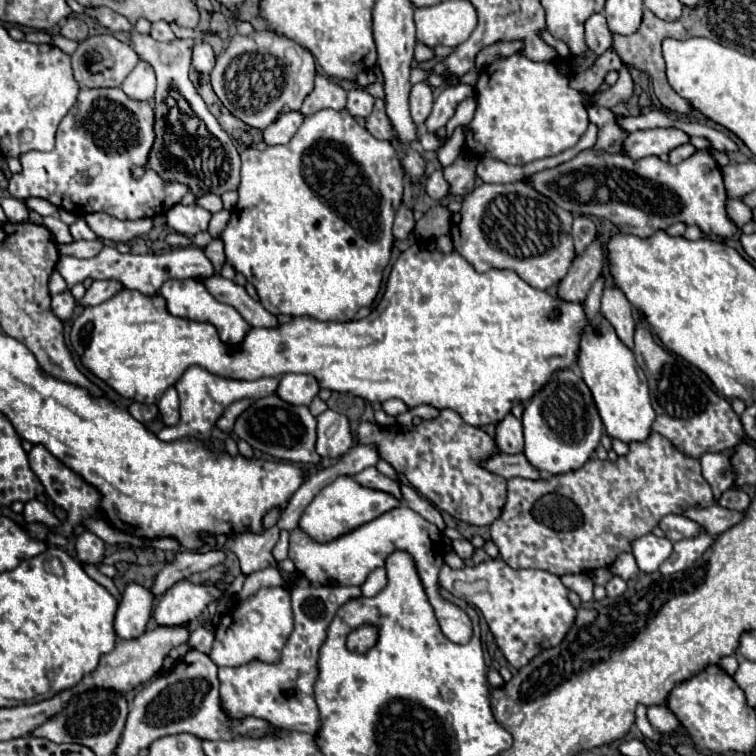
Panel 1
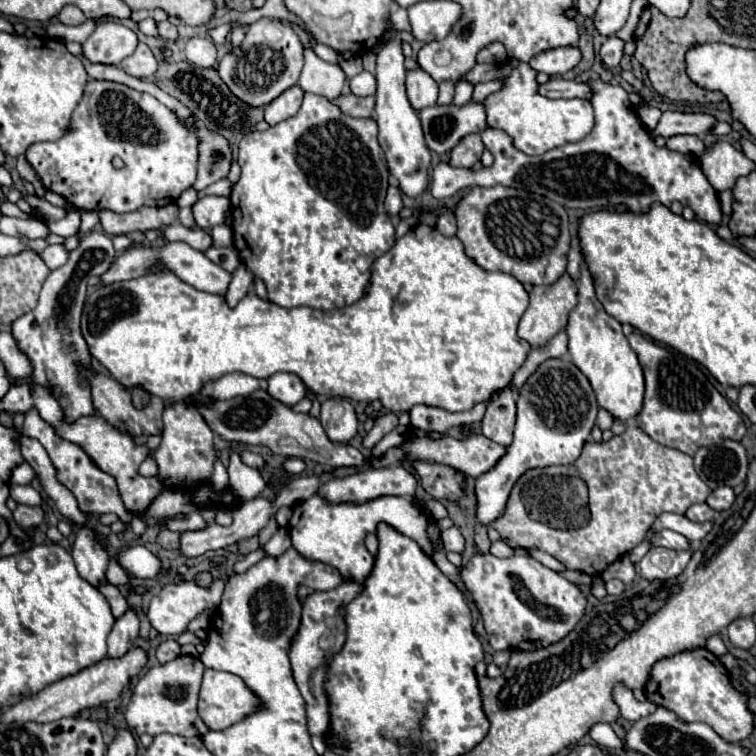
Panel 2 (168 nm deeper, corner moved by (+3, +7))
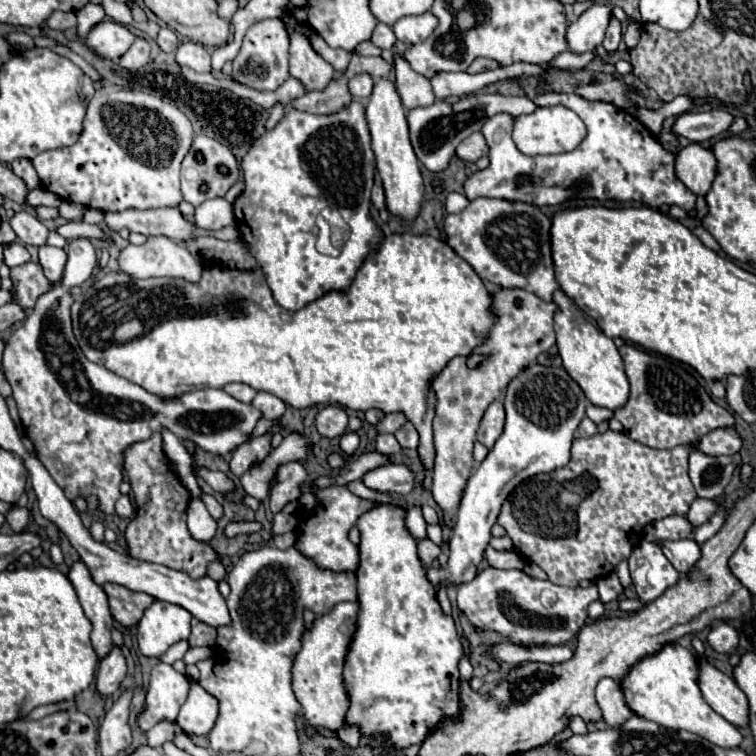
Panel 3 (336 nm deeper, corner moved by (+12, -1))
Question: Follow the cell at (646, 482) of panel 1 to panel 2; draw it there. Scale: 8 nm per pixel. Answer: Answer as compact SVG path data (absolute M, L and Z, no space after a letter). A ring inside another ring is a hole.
M631 423L621 435L613 435L613 439L609 441L587 443L583 447L581 457L571 465L529 469L515 483L507 501L507 509L493 523L493 527L501 533L501 539L513 549L537 547L561 561L565 569L597 575L603 573L621 555L629 553L635 545L639 545L651 523L661 513L683 515L691 505L703 503L709 493L711 489L703 481L699 481L693 469L693 457L681 453L679 449L655 443L647 433L637 427L637 423ZM577 479L587 485L587 491L575 491Z

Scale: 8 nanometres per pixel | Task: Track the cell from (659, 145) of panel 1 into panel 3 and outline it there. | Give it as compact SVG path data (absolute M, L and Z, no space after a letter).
M712 109L706 113L684 113L676 117L672 133L686 137L692 143L706 143L724 133L730 127L732 119L734 117L730 113L720 109Z

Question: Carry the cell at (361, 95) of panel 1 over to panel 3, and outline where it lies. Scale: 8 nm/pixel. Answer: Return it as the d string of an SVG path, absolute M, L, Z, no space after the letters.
M356 75L348 81L348 89L352 93L352 97L358 97L358 99L368 99L370 93L372 93L372 77L370 75Z

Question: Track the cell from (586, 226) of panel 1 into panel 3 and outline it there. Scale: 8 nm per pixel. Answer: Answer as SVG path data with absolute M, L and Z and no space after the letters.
M558 289L554 293L554 303L560 311L554 315L554 331L556 331L556 347L562 357L562 365L568 375L582 387L586 399L596 407L606 407L610 411L622 409L630 395L630 383L624 373L624 361L610 337L606 337L598 325L584 319L584 313L578 305Z

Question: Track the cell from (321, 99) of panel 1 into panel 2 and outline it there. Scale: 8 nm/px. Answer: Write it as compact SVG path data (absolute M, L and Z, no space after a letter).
M311 47L305 49L305 67L299 77L299 85L307 93L317 93L327 99L341 95L345 83L345 73L339 65L327 63L315 55Z

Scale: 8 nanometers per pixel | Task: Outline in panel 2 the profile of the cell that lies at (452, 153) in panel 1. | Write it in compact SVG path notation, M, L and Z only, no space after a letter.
M463 81L463 83L457 85L453 103L455 103L455 105L465 105L465 103L471 99L471 95L473 95L473 85L469 85L467 81Z

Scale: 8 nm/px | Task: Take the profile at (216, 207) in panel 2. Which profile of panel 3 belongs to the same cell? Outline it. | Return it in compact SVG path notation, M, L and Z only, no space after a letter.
M222 197L204 201L204 205L196 207L194 223L200 229L222 229L226 225L232 225L234 223L232 203L228 203Z

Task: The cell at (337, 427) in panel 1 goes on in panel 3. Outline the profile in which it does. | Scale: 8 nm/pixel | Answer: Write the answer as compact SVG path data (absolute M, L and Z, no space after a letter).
M326 405L318 415L316 415L316 429L322 437L336 439L342 437L348 429L348 415L342 407L338 405Z

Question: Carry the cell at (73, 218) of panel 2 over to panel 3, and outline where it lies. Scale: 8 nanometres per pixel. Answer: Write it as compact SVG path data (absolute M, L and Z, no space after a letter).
M28 211L14 213L14 217L10 219L10 227L14 229L16 237L20 237L26 245L40 247L46 243L46 237L48 237L46 225Z

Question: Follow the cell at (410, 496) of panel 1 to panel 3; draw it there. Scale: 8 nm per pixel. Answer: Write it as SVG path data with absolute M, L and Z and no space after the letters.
M378 435L376 437L376 449L380 453L386 453L386 455L392 455L392 453L400 453L402 447L398 445L396 437L394 435Z

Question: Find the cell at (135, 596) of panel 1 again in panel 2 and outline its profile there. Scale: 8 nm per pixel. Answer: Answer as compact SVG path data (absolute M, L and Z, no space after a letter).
M131 609L115 621L111 633L109 633L109 639L107 639L107 645L109 645L109 655L111 659L117 659L117 657L123 657L135 643L139 635L139 619L137 619L137 613L133 613Z

